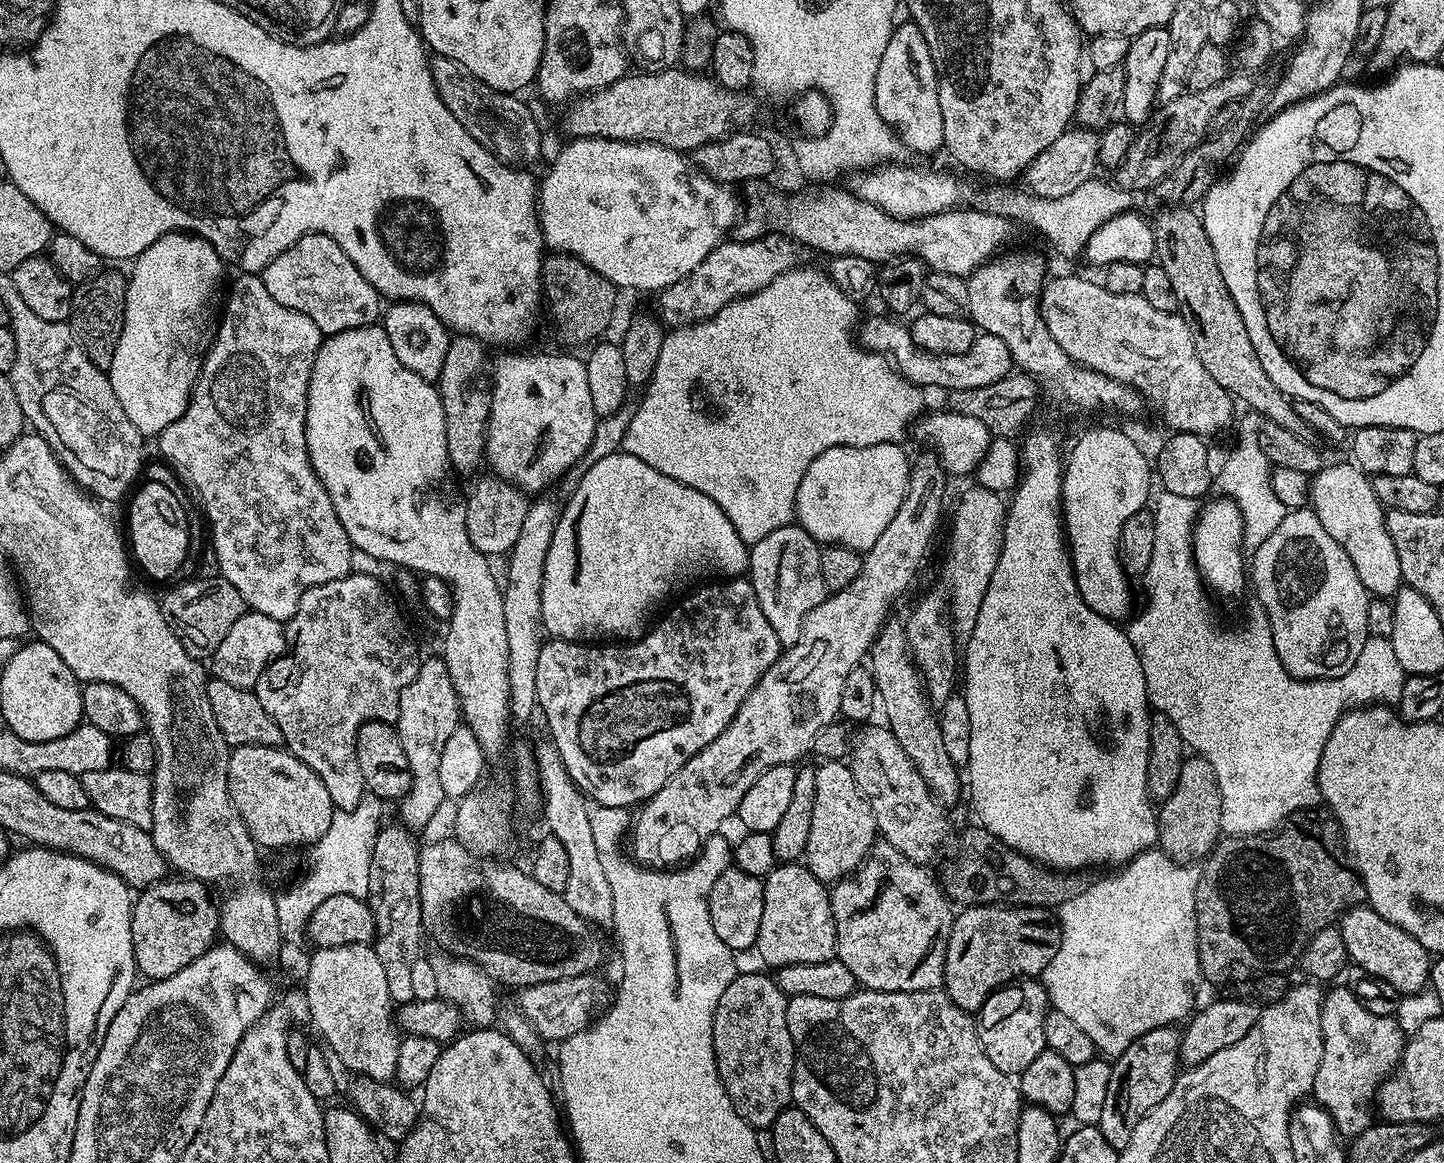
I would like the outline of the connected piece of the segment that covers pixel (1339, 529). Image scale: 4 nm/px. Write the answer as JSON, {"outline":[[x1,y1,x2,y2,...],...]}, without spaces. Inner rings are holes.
{"outline":[[1329,463,1315,473,1309,481,1309,505,1323,527,1326,534,1337,542,1350,558,1358,574,1358,578,1369,592,1377,599,1391,599,1402,586,1401,563,1398,562,1398,552,1394,549,1393,539,1385,530,1385,509,1373,492,1372,482,1368,474,1361,471,1355,463]]}

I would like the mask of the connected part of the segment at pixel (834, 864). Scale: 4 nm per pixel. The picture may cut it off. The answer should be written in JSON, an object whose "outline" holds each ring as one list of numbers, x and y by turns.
{"outline":[[825,760,814,771,814,818,810,821,810,842,806,842,803,863,826,886,852,875,877,843,876,819,868,800,858,790,851,767,844,760]]}

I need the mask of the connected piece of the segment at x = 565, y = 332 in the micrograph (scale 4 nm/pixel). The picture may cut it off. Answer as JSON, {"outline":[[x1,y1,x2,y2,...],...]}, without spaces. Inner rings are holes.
{"outline":[[552,252,545,255,544,266,540,269,542,296,546,301,546,312,552,315,556,332,568,344,591,345,599,341,604,331,612,324,616,312,618,289,602,274,590,270,576,256,566,252]]}

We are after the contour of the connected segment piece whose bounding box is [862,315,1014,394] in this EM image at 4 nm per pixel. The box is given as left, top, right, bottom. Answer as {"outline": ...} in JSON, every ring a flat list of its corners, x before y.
{"outline":[[872,316,865,322,863,347,887,358,901,376,921,389,945,388,948,394,958,390,978,390,978,386,990,386,1004,380,1013,371,1012,355,1006,342,994,334,985,332,977,335,974,346,970,346,966,354,935,356,916,345,907,323,899,324,899,319,884,316]]}

